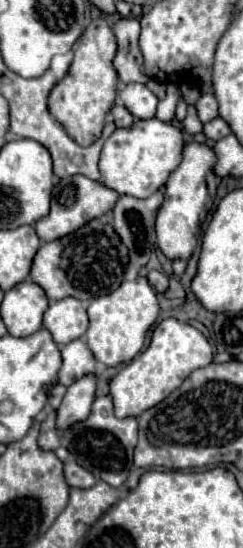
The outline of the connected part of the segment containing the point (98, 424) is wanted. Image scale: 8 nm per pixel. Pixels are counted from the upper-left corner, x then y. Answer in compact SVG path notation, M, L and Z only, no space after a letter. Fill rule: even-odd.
M95 397L91 415L85 421L79 421L61 433L63 445L71 453L71 457L91 471L97 479L109 483L111 487L119 487L129 471L133 469L133 447L137 443L137 419L125 417L119 419L113 415L111 397Z

